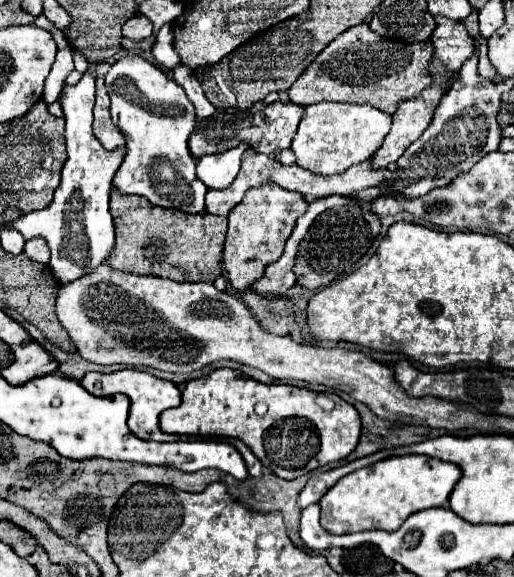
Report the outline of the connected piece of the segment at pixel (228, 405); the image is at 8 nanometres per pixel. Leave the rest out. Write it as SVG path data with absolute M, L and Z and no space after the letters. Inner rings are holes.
M214 369L208 375L202 375L186 383L182 391L182 403L160 415L160 429L164 433L174 433L174 435L202 435L202 437L208 435L208 437L242 439L252 449L252 453L262 461L262 465L268 467L272 473L276 473L282 479L296 479L322 465L346 459L356 449L360 439L362 423L358 411L334 393L330 397L332 401L336 401L336 407L332 411L324 411L316 405L316 395L318 393L310 389L300 389L284 383L266 385L254 381L242 371Z

